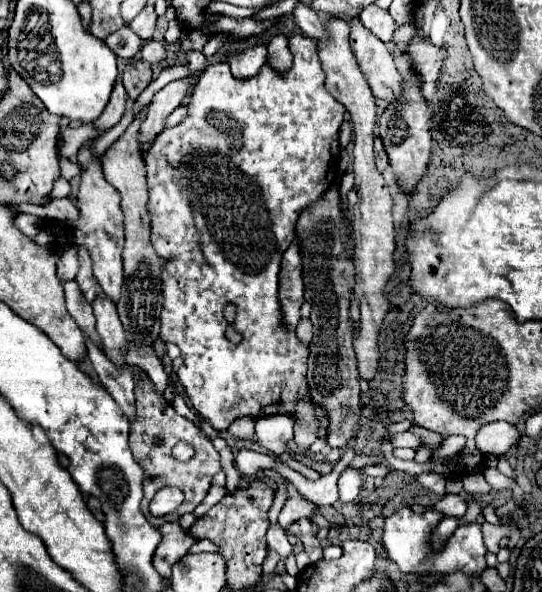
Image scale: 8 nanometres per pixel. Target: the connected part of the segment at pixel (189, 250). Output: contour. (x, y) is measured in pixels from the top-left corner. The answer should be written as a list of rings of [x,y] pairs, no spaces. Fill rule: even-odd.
[[[294,35],[288,45],[290,45],[290,51],[294,55],[294,65],[284,75],[276,73],[274,69],[264,65],[256,77],[234,79],[232,73],[230,73],[228,63],[210,65],[200,75],[200,81],[196,83],[194,93],[192,93],[190,103],[188,103],[188,117],[178,127],[162,131],[156,137],[156,141],[152,143],[150,153],[146,155],[146,171],[148,171],[146,177],[148,177],[148,193],[150,193],[148,211],[150,211],[150,227],[152,227],[150,239],[152,239],[152,245],[154,245],[156,253],[166,260],[166,265],[160,273],[162,297],[164,297],[164,307],[162,307],[162,315],[160,315],[160,321],[162,321],[160,339],[176,343],[182,351],[184,365],[178,369],[178,381],[182,383],[192,407],[198,413],[202,413],[214,429],[224,431],[238,417],[256,417],[256,419],[260,419],[260,417],[268,417],[268,415],[294,415],[294,401],[296,399],[308,399],[314,407],[314,417],[318,421],[318,437],[326,439],[326,435],[328,435],[328,415],[326,415],[326,411],[322,411],[322,407],[318,407],[312,401],[312,397],[308,393],[308,385],[306,385],[306,359],[310,355],[310,349],[296,337],[294,331],[284,327],[280,299],[278,299],[278,271],[280,271],[282,253],[288,249],[288,245],[294,239],[296,221],[298,221],[298,215],[302,213],[302,207],[310,207],[310,203],[314,199],[320,199],[322,193],[330,189],[330,183],[336,177],[338,159],[340,159],[338,129],[342,125],[346,109],[324,87],[324,71],[322,71],[322,65],[320,65],[318,53],[316,53],[318,47],[314,45],[314,41],[304,37],[304,35]],[[228,303],[236,305],[234,327],[236,327],[238,333],[242,333],[242,341],[238,345],[230,343],[224,337],[224,329],[226,329],[224,307]]]

